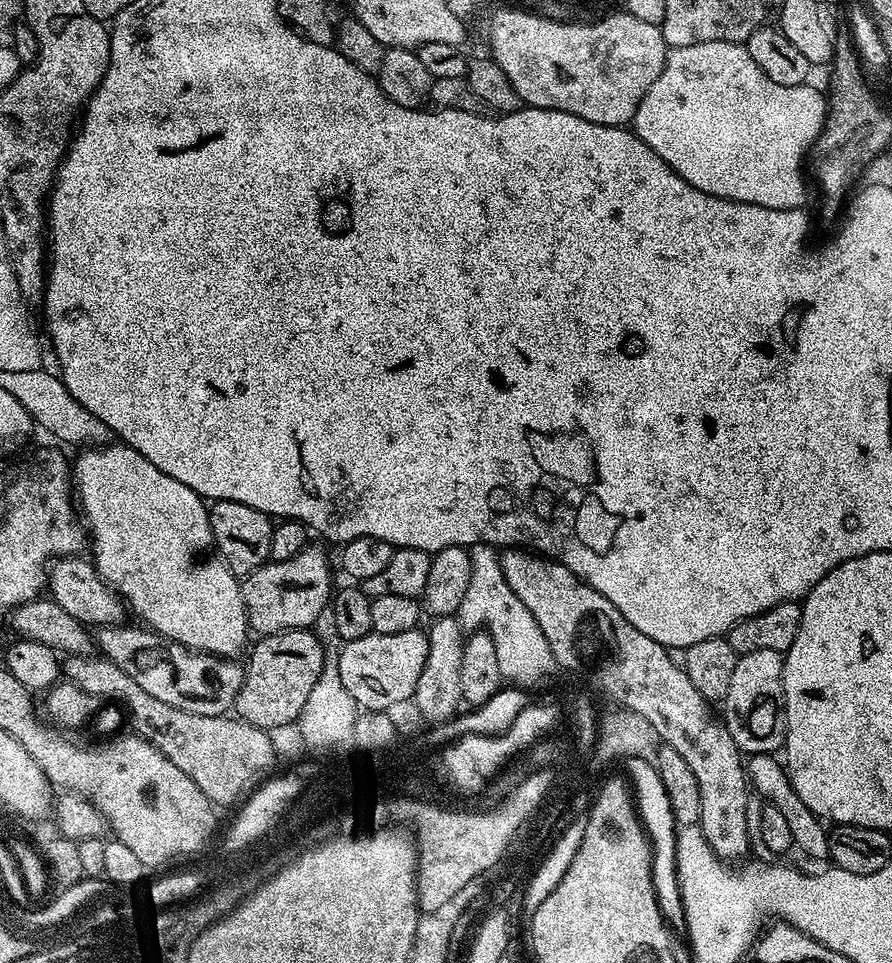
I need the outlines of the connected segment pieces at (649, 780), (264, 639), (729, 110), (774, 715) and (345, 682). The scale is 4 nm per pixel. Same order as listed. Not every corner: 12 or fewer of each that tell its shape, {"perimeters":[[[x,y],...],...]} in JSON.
{"perimeters":[[[627,757],[660,913],[684,928],[678,825],[655,763]],[[306,628],[260,636],[235,715],[295,725],[324,669]],[[669,51],[634,131],[690,186],[804,208],[825,93]],[[737,655],[722,723],[744,754],[784,747],[784,657]],[[423,631],[349,640],[334,660],[369,712],[411,701]]]}

